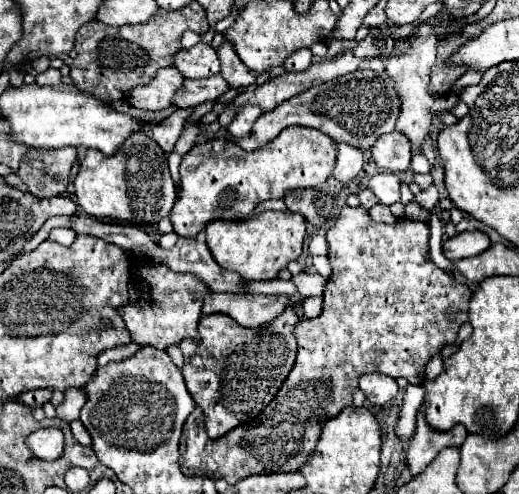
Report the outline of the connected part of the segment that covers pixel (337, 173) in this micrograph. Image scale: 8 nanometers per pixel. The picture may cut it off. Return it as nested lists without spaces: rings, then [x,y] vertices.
[[[339,143],[339,157],[337,157],[337,165],[333,169],[333,177],[341,183],[347,183],[361,171],[361,165],[363,165],[361,149]]]

